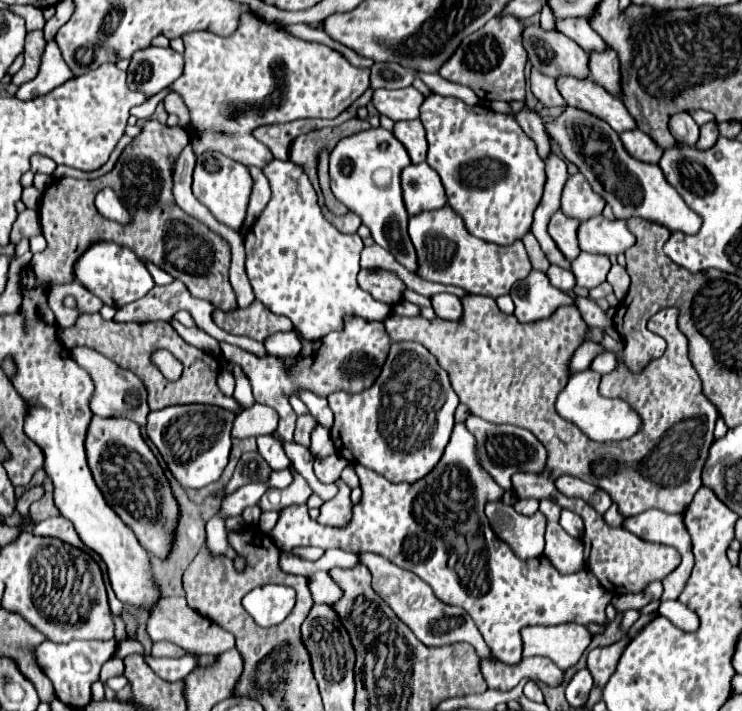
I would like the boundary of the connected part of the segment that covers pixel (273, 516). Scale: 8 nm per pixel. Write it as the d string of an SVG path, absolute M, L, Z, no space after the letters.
M262 512L262 516L260 516L260 530L270 534L272 528L276 526L276 520L278 520L278 512Z

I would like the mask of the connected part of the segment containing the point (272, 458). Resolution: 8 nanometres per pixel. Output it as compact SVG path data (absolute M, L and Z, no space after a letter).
M262 434L256 440L258 440L258 452L272 466L272 470L282 470L282 468L290 466L290 460L284 452L280 438L276 438L274 434Z

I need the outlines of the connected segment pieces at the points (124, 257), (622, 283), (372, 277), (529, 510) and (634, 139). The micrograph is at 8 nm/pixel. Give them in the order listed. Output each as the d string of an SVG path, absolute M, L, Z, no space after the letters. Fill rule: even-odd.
M112 242L92 244L76 262L76 278L88 290L92 290L96 296L100 296L100 300L104 304L114 306L114 308L120 308L122 304L130 304L134 300L144 298L148 294L148 290L152 286L156 286L152 276L146 272L144 262L132 250L112 244Z
M612 264L612 268L610 268L606 280L612 284L616 298L622 300L622 298L626 296L626 292L628 292L628 286L630 286L630 276L628 276L628 272L626 272L622 266Z
M360 270L358 284L362 290L376 296L376 300L388 304L398 304L398 296L406 290L404 282L396 274L384 270Z
M519 499L513 505L513 508L524 516L532 516L534 512L538 512L538 502L535 499Z
M628 130L620 134L620 140L626 148L626 152L630 156L634 156L640 162L646 164L658 164L658 160L662 158L662 150L650 140L650 136L646 136L640 130Z

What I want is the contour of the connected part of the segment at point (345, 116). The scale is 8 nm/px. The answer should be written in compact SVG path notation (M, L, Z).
M369 88L348 110L344 110L334 120L294 120L294 122L286 122L286 124L260 126L260 128L252 130L252 134L256 140L260 140L264 146L268 146L276 158L288 158L290 144L296 136L308 134L308 132L324 128L324 126L340 126L342 122L357 116L358 108L365 107L372 100L373 92L374 90Z

